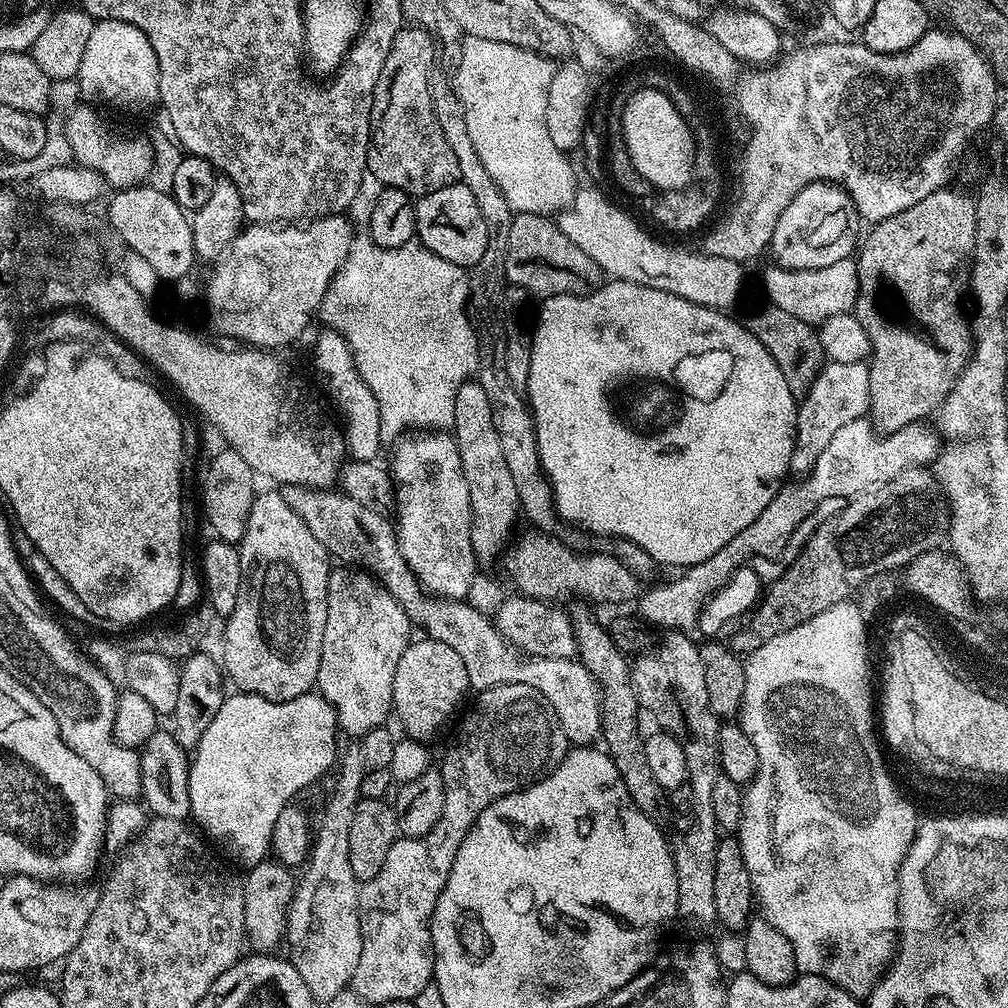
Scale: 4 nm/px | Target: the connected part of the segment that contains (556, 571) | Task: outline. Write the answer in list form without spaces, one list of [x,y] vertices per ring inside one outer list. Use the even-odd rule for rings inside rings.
[[[539,530],[527,531],[517,540],[515,537],[502,553],[504,572],[509,580],[507,583],[512,583],[519,595],[545,602],[568,600],[567,602],[591,602],[593,605],[608,604],[611,600],[632,602],[639,597],[642,584],[614,555],[606,551],[596,552],[593,556],[579,556],[578,553],[571,552],[562,541],[555,540],[555,535]]]

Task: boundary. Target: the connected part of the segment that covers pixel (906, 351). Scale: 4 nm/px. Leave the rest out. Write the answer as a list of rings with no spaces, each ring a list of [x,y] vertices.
[[[865,264],[863,270],[858,269],[860,279],[860,292],[856,295],[855,316],[868,332],[871,340],[870,363],[868,364],[868,377],[870,378],[870,402],[868,411],[870,419],[880,434],[887,434],[894,430],[902,430],[902,426],[919,424],[927,421],[928,415],[935,413],[944,399],[950,394],[954,383],[954,368],[947,364],[947,359],[937,350],[932,342],[925,338],[919,331],[911,332],[908,326],[897,325],[889,327],[888,323],[881,319],[880,313],[876,312],[873,303],[873,292],[876,291],[876,275],[871,266]]]

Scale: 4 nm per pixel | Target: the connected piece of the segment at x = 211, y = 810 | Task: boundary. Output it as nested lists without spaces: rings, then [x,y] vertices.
[[[237,691],[235,695],[225,695],[218,714],[214,714],[210,726],[206,726],[206,734],[202,734],[191,753],[188,766],[190,816],[200,823],[199,831],[205,837],[221,840],[240,855],[244,866],[251,866],[269,855],[278,814],[299,797],[296,795],[303,788],[310,787],[324,775],[327,777],[337,767],[338,725],[330,702],[315,691],[289,700],[267,700],[253,692]]]

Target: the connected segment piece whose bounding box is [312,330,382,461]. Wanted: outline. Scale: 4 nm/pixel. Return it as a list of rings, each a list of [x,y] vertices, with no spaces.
[[[324,330],[312,348],[312,364],[316,367],[318,375],[324,379],[324,388],[328,391],[330,399],[336,403],[338,411],[344,415],[348,425],[343,425],[342,431],[346,441],[346,452],[352,460],[375,461],[382,447],[380,438],[380,411],[372,392],[362,382],[356,373],[356,363],[352,361],[352,353],[348,345],[338,333]]]

